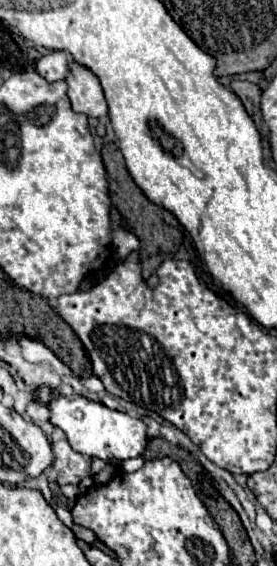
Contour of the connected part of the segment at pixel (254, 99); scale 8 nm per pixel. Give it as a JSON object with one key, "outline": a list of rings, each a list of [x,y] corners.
{"outline":[[[233,80],[233,82],[231,82],[231,90],[239,96],[239,100],[243,102],[243,106],[245,106],[247,114],[249,114],[251,118],[255,118],[255,116],[257,116],[257,120],[259,120],[259,116],[261,116],[261,110],[259,110],[261,88],[259,88],[257,84],[253,84],[253,82]]]}

